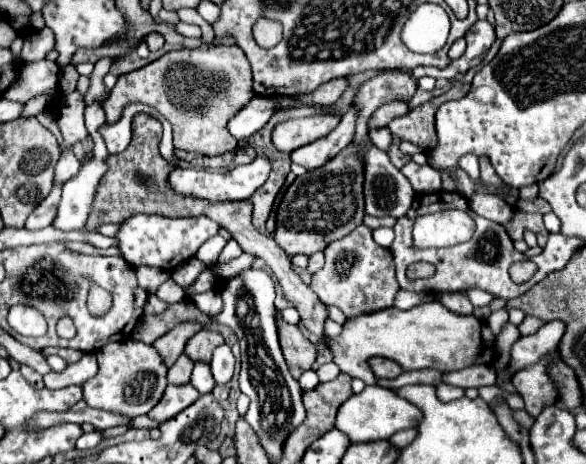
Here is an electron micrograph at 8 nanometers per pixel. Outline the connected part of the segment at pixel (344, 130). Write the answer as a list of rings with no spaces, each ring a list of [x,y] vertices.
[[[350,109],[340,125],[326,137],[310,143],[310,145],[304,145],[296,151],[292,151],[290,154],[291,160],[298,165],[304,165],[308,171],[310,169],[318,169],[322,167],[322,163],[326,163],[328,159],[332,159],[334,155],[338,155],[344,147],[350,145],[350,139],[354,137],[354,109]]]

